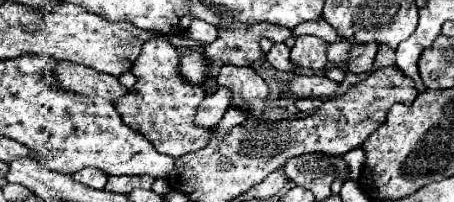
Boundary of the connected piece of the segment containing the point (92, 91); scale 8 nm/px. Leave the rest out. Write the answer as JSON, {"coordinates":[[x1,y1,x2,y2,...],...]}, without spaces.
{"coordinates":[[60,60,52,72,54,80,60,88,82,94,82,96,100,96,110,102,116,102,118,98,130,94,132,90,126,90,116,76,108,76,106,72,96,72,88,66,72,64]]}

